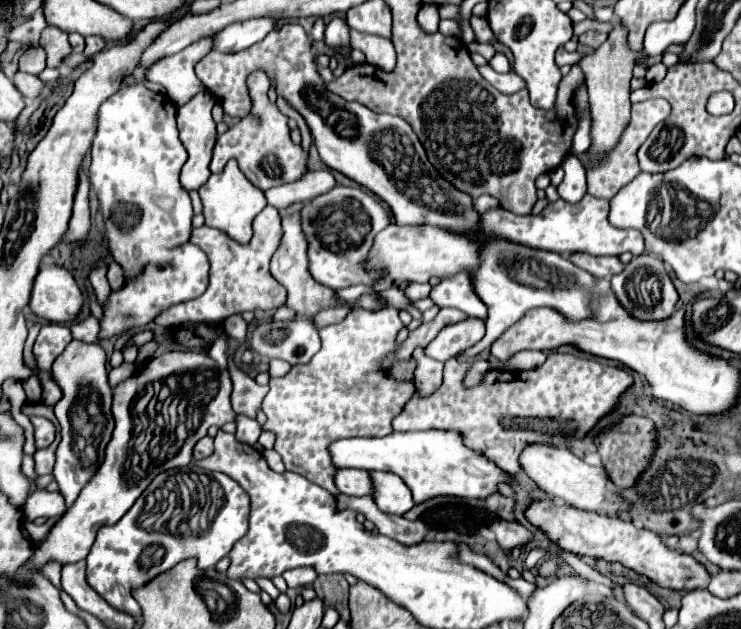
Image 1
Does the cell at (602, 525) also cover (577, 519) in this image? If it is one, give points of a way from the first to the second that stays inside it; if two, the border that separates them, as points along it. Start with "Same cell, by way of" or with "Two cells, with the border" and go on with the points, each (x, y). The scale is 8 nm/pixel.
Same cell, by way of (590, 527)

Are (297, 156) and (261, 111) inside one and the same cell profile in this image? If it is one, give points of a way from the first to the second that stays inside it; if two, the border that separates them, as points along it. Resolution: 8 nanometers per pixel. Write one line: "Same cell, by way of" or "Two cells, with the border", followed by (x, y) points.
Same cell, by way of (280, 132)

